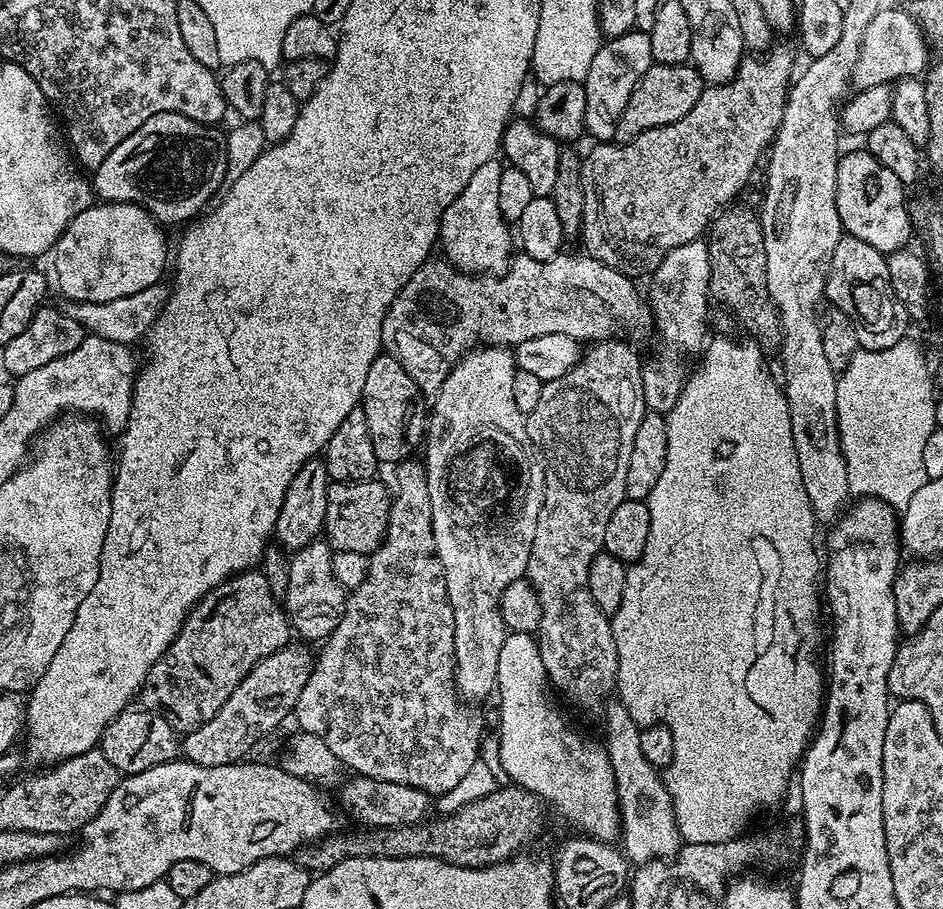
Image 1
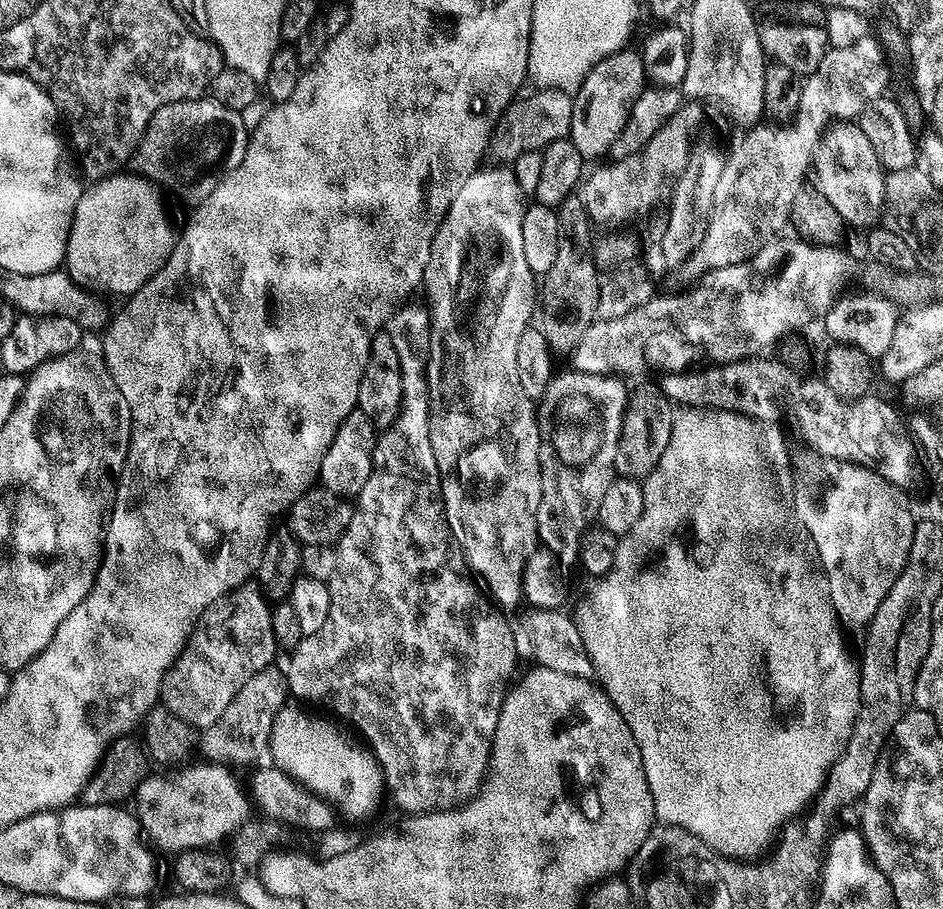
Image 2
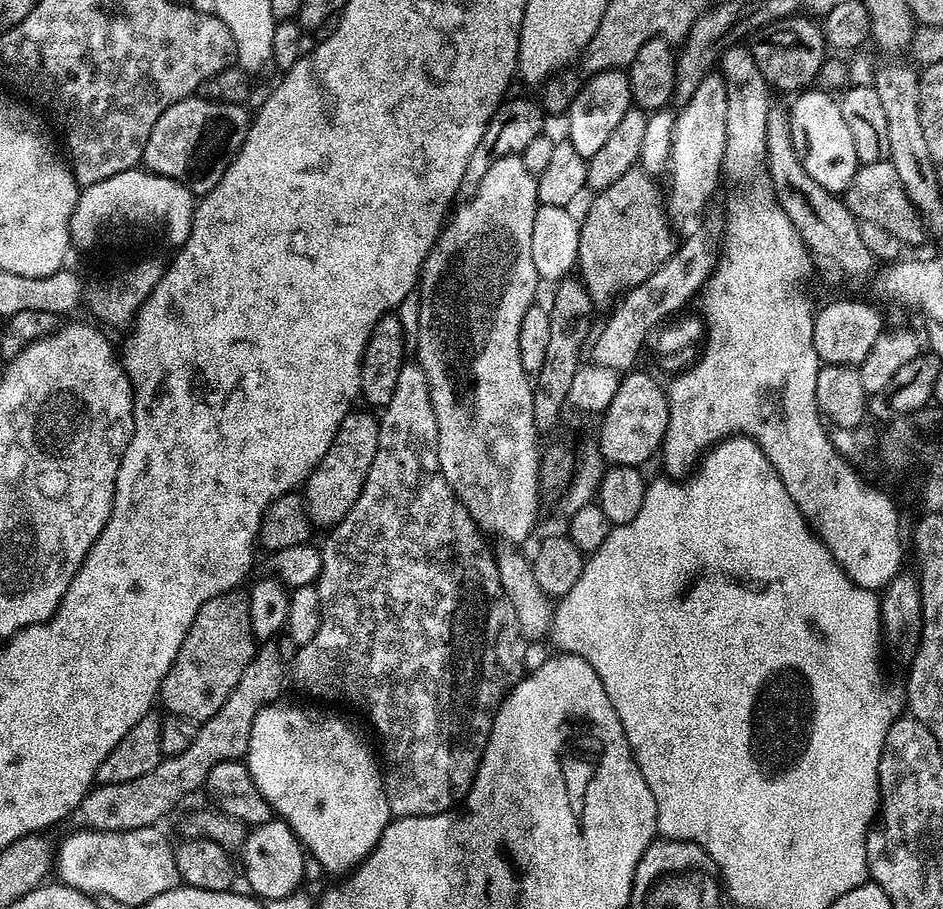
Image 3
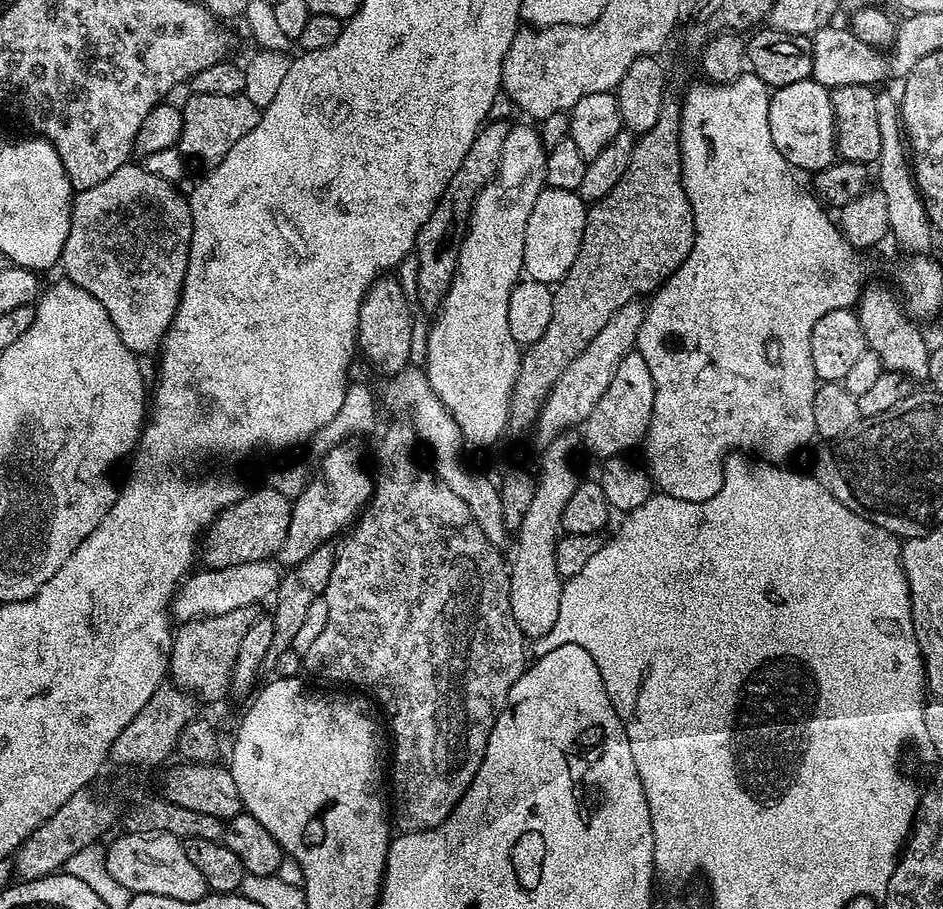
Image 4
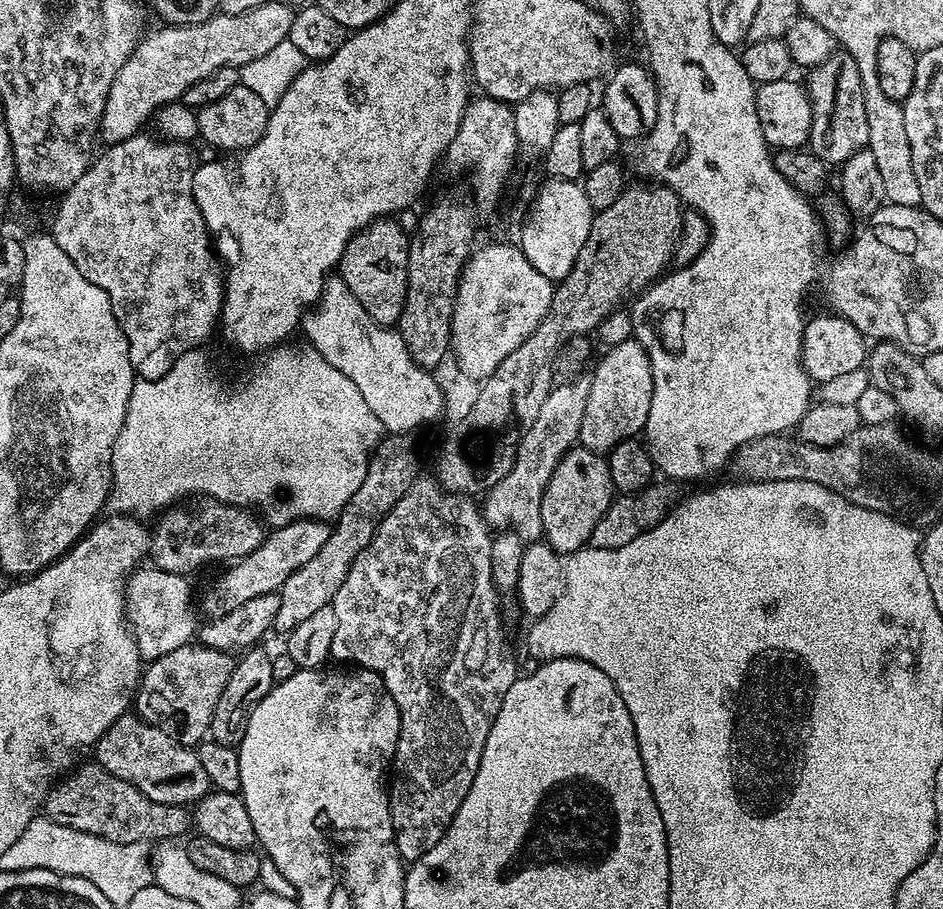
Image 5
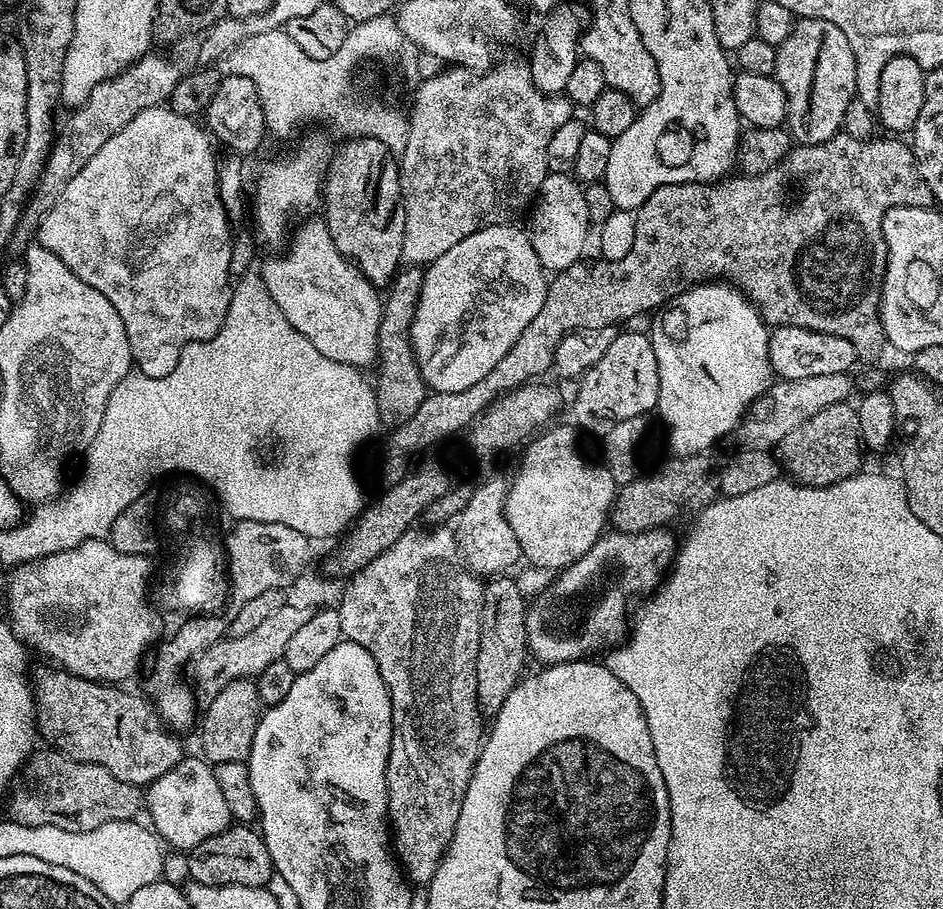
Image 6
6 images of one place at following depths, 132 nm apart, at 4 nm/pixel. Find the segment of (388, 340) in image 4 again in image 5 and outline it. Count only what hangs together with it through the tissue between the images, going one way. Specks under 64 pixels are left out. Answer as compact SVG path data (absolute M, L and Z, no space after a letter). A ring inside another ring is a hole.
M381 218L368 224L362 231L352 237L346 250L342 254L338 265L339 279L346 282L350 294L362 302L362 306L379 324L396 326L400 323L400 315L406 302L406 278L408 277L408 242L409 233L404 233L404 228L396 218Z

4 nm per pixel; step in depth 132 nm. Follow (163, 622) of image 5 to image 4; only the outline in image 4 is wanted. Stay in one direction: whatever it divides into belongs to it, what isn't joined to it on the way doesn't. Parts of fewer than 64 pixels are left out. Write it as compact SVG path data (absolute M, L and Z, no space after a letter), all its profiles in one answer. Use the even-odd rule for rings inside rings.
M272 560L258 562L242 562L238 566L226 568L208 568L199 572L193 571L172 598L170 612L177 621L198 620L202 616L217 616L230 610L238 610L242 606L263 605L264 599L275 596L279 588L282 568Z

